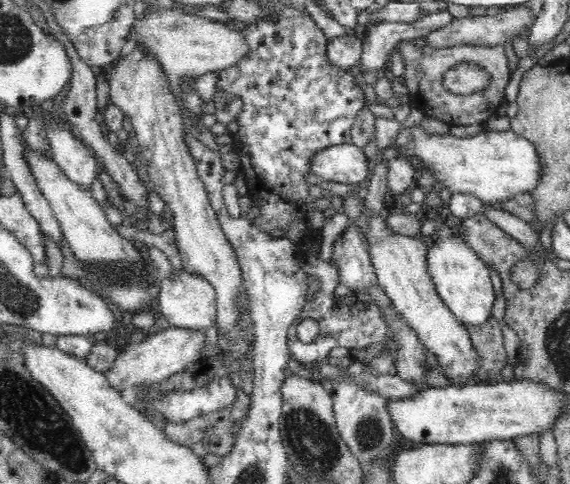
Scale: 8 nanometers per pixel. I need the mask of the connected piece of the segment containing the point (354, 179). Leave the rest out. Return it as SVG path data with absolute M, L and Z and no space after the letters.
M352 143L320 149L310 163L310 171L324 180L357 186L370 181L372 168L364 150Z

